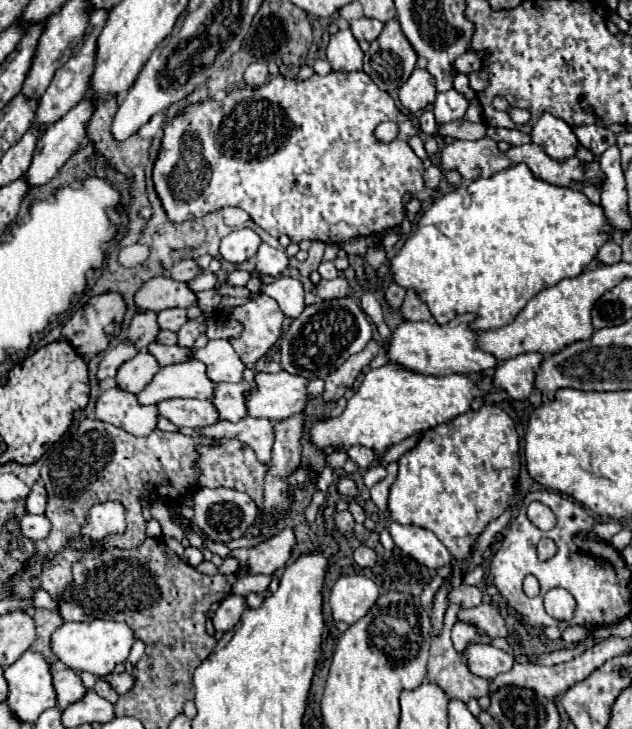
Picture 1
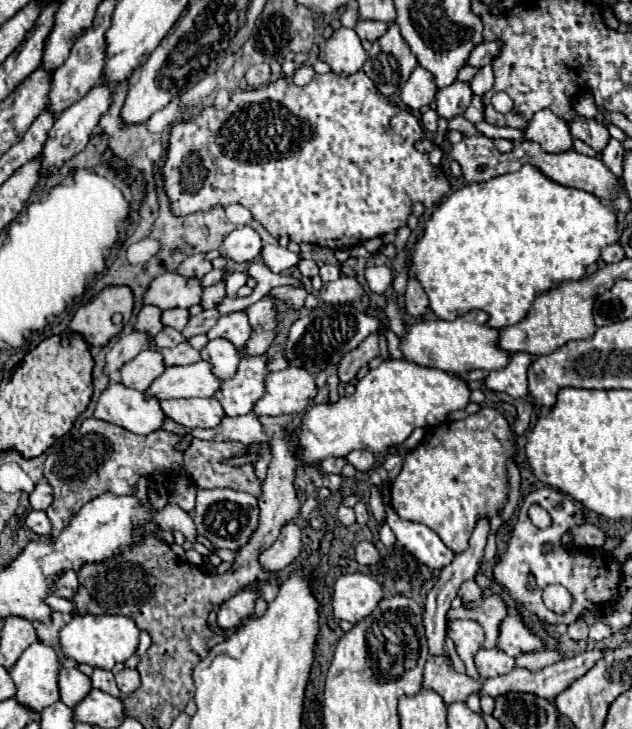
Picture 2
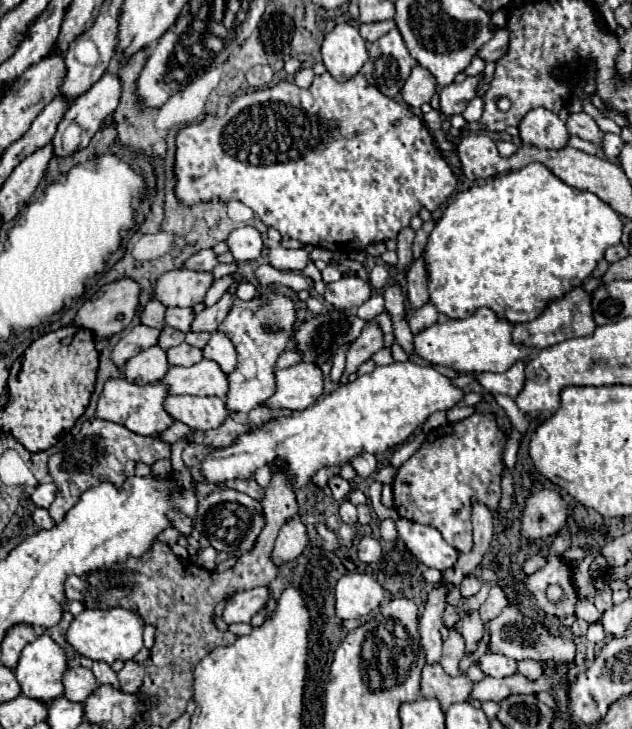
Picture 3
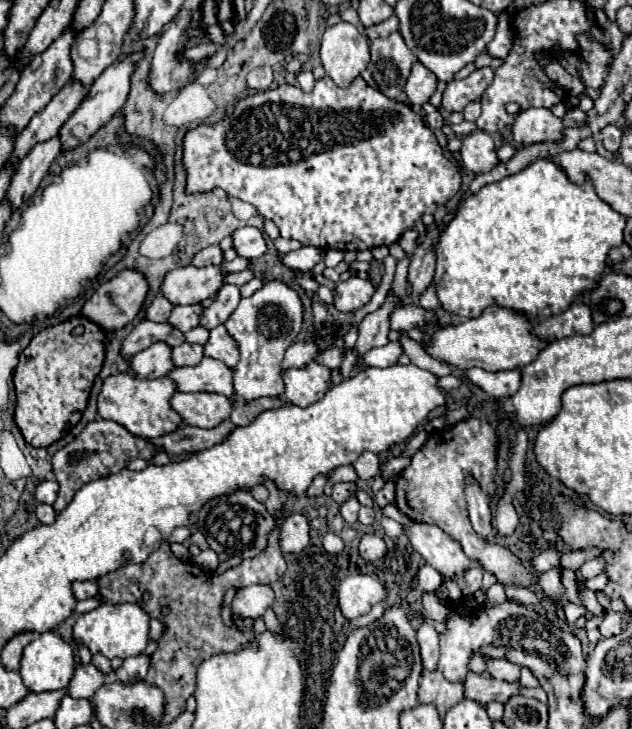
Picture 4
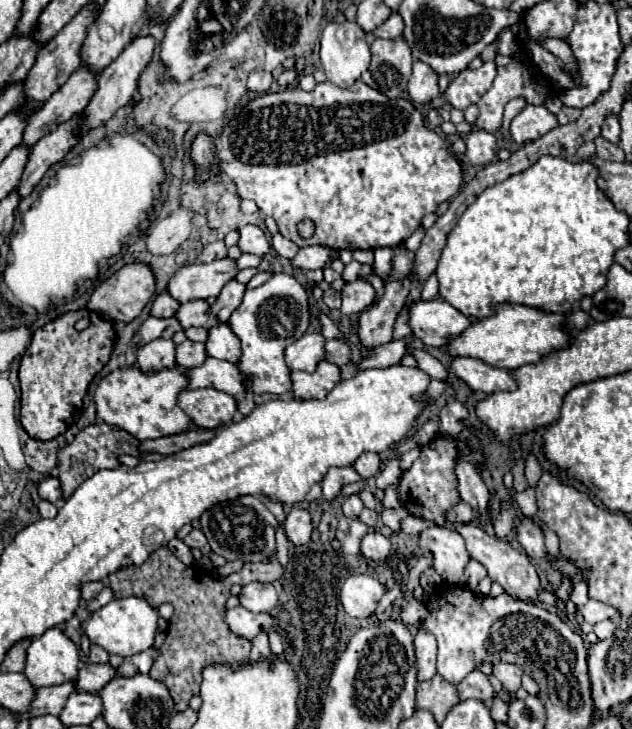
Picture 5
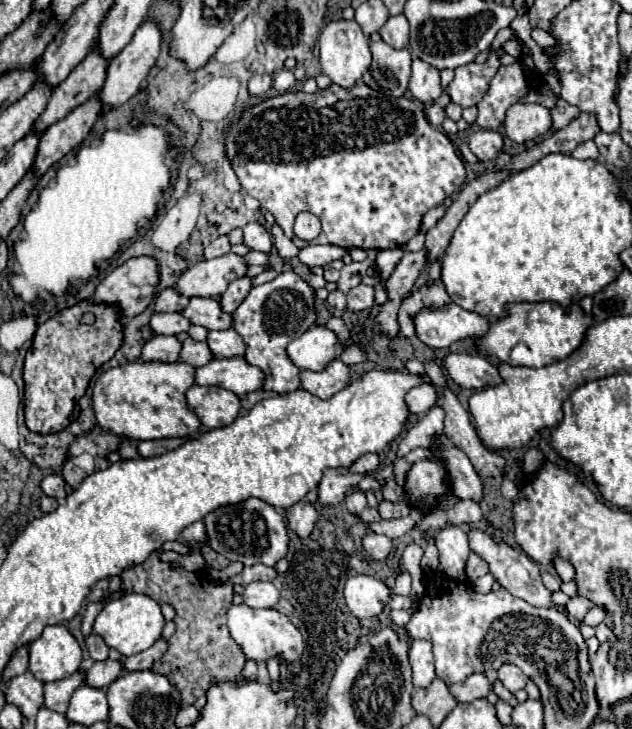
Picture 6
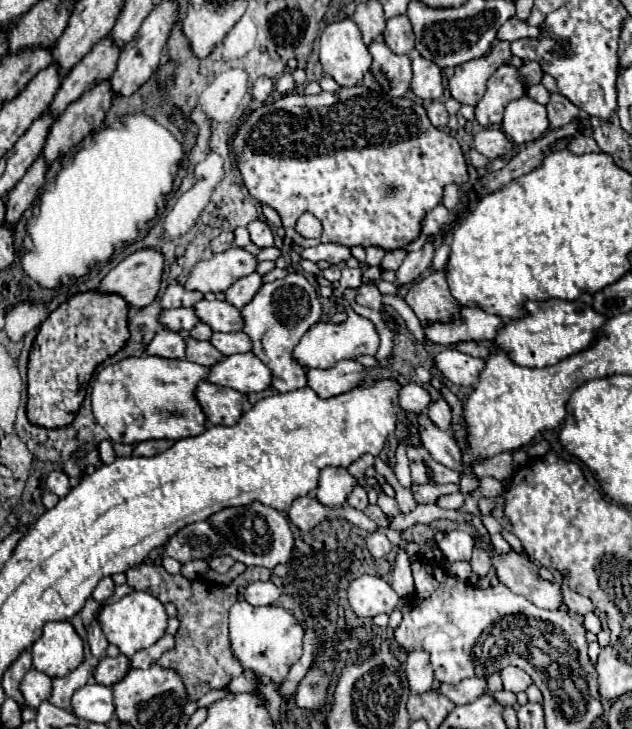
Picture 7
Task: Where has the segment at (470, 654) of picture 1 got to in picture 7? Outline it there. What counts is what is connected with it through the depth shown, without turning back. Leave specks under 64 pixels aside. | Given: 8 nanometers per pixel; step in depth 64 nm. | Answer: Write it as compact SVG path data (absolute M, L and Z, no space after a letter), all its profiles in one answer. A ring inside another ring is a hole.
M506 666L500 672L500 678L504 682L504 690L510 690L514 694L518 694L520 690L526 690L532 684L532 678L524 670L520 670L516 666Z

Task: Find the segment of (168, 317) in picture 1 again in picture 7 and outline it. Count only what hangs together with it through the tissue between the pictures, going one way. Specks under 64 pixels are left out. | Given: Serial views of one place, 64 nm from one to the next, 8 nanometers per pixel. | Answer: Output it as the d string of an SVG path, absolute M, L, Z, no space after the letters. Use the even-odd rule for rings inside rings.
M200 300L194 304L194 312L200 322L208 324L218 332L238 332L242 330L242 320L238 308L232 308L228 302L220 300Z

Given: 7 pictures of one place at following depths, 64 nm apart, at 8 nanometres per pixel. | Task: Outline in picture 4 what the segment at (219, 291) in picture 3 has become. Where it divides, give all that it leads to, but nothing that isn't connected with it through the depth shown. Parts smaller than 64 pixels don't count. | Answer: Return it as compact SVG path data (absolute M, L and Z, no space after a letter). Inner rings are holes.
M242 270L242 272L236 272L236 274L228 274L228 276L224 278L224 284L242 286L242 284L246 284L246 282L252 280L252 278L254 278L254 274L252 274L250 270Z

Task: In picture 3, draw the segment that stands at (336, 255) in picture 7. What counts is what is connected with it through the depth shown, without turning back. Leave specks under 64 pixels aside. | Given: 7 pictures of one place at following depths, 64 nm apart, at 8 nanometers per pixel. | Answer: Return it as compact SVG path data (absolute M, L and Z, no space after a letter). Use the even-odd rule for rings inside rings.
M276 246L268 250L268 260L276 270L292 270L300 272L308 262L308 252L306 250L288 250L284 246Z

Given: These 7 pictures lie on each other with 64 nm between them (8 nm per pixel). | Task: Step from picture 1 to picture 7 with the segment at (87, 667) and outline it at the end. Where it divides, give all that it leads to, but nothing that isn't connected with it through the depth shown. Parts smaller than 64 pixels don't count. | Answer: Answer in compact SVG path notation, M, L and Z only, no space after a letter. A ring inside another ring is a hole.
M130 592L124 598L120 598L118 602L104 606L104 610L100 612L100 628L104 632L104 636L108 638L110 644L118 646L118 650L124 656L134 656L138 650L144 650L148 646L152 646L156 640L160 640L166 632L166 624L168 624L168 616L164 610L164 604L154 598L148 592Z

